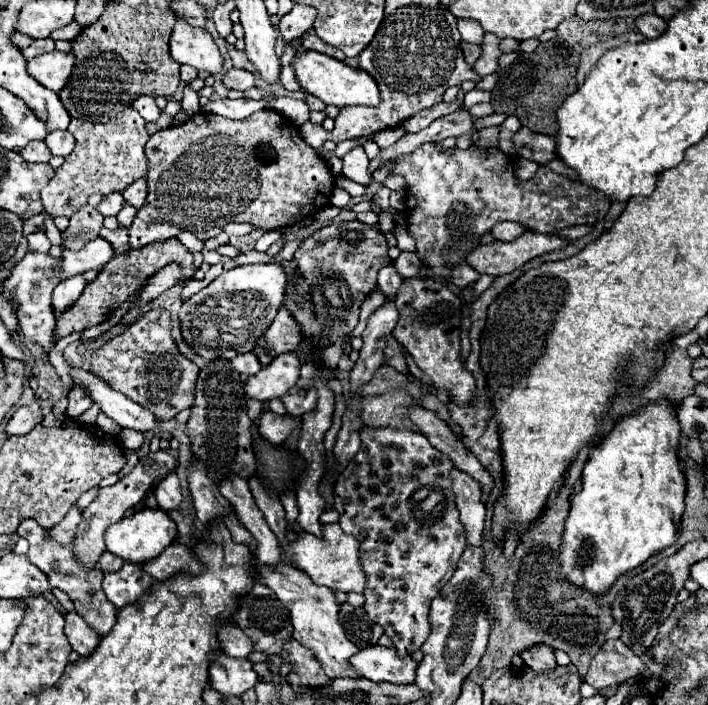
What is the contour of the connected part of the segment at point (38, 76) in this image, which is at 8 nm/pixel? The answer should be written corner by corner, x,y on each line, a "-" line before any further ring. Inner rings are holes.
46,52
26,62
26,70
30,72
30,76
54,92
62,90
68,76
72,74
72,68
74,68
72,52
68,54
66,52

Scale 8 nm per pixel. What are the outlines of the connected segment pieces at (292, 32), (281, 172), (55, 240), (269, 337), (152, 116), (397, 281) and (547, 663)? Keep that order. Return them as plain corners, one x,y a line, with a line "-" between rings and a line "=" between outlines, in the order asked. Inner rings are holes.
294,4
294,8
280,18
278,34
282,36
282,40
290,42
294,38
300,38
312,26
314,20
316,20
316,8
=
260,110
244,120
198,112
182,126
156,132
146,142
148,158
148,196
128,228
130,248
138,250
146,244
176,238
178,232
206,232
228,222
246,222
260,230
280,230
306,216
316,214
330,202
334,176
324,158
308,146
296,126
274,110
=
47,218
44,221
46,226
46,236
51,245
62,245
61,231
54,225
52,218
=
282,306
278,310
276,318
272,320
270,328
260,336
260,340
252,352
258,356
258,362
264,368
274,360
274,356
296,350
300,340
302,340
302,336
300,336
300,328
298,328
296,320
=
140,96
134,104
132,104
134,108
136,108
136,112
146,120
146,122
152,122
152,120
156,120
158,116
160,116
160,108
156,106
156,102
154,102
154,98
148,98
148,96
=
388,264
388,266
384,266
384,268
380,270
380,274
378,274
378,286
380,286
382,294
386,296
386,300
392,300
392,298
396,296
396,290
400,288
402,280
404,280
404,278
396,272
394,264
=
536,644
534,648
526,648
526,652
520,652
520,658
524,660
524,664
536,672
544,672
544,670
552,670
556,668
556,660
554,660
554,650
546,644

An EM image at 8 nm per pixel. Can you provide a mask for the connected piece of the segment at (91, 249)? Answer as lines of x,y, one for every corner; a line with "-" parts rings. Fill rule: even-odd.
100,236
86,242
86,246
78,252
62,248
62,256
60,256
62,264
58,264
58,280
84,274
88,270
98,270
106,266
112,260
112,256
114,256
112,244

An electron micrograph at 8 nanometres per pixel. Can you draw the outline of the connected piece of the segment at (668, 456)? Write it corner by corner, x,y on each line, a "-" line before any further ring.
650,404
650,408
640,408
638,412
622,416
604,440
590,450
588,462
582,470
582,490
572,496
572,508
562,536
560,566
562,576
568,582
594,594
602,594
618,576
644,564
650,556
676,542
686,494
686,478
676,454
680,436
676,408
670,408
670,404

